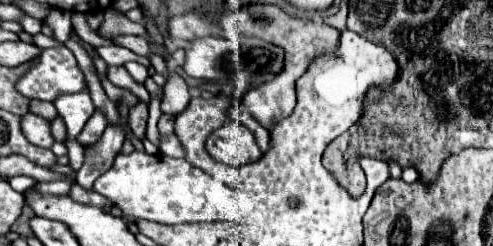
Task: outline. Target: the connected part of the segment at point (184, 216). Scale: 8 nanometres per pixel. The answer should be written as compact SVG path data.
M134 150L132 154L124 156L118 154L114 160L114 166L104 172L96 182L94 182L94 192L106 196L110 202L114 202L122 210L122 218L126 222L136 222L136 220L150 220L158 224L184 224L184 222L214 222L214 220L228 220L228 222L238 222L244 218L250 210L250 196L242 190L232 190L230 186L216 182L210 174L202 172L200 168L192 166L184 158L168 158L168 156L148 156L144 152Z

